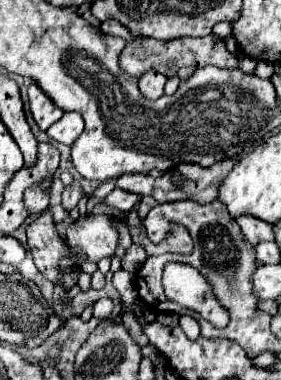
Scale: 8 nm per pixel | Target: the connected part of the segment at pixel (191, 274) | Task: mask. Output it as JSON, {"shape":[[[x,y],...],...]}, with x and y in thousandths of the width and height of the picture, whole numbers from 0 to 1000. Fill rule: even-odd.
{"shape":[[[594,695],[580,716],[580,753],[601,789],[708,821],[765,863],[801,863],[815,824],[772,795],[730,726],[665,695]]]}

